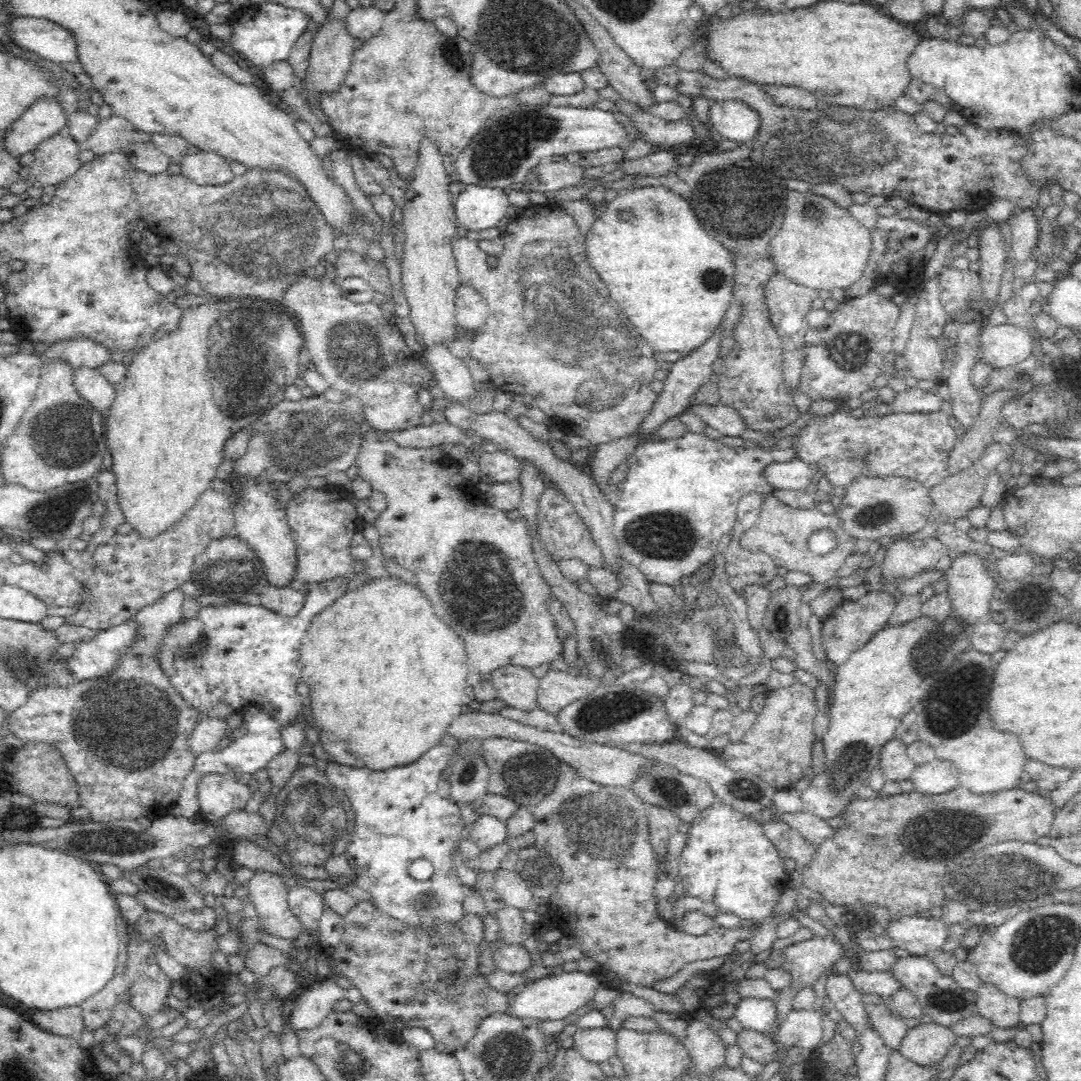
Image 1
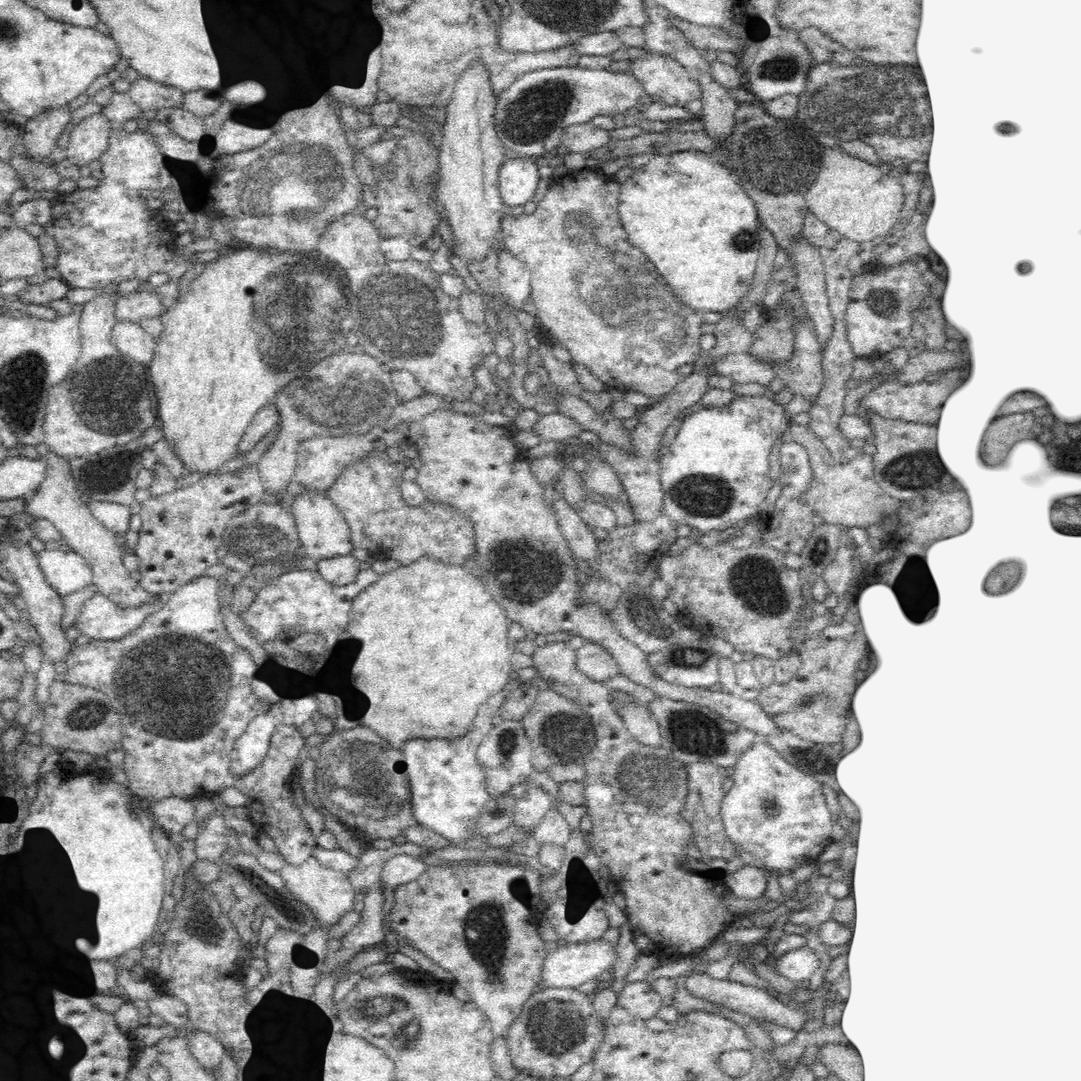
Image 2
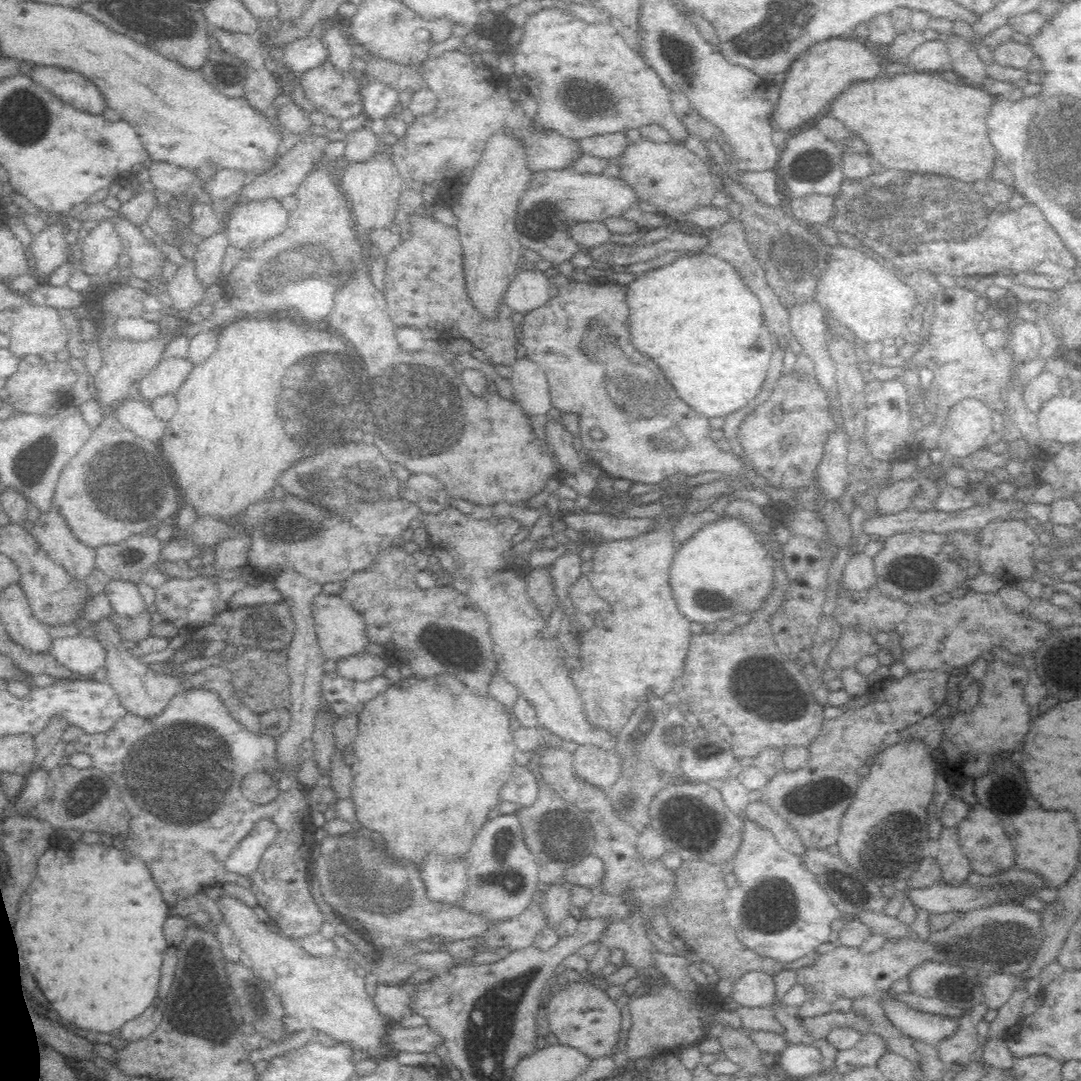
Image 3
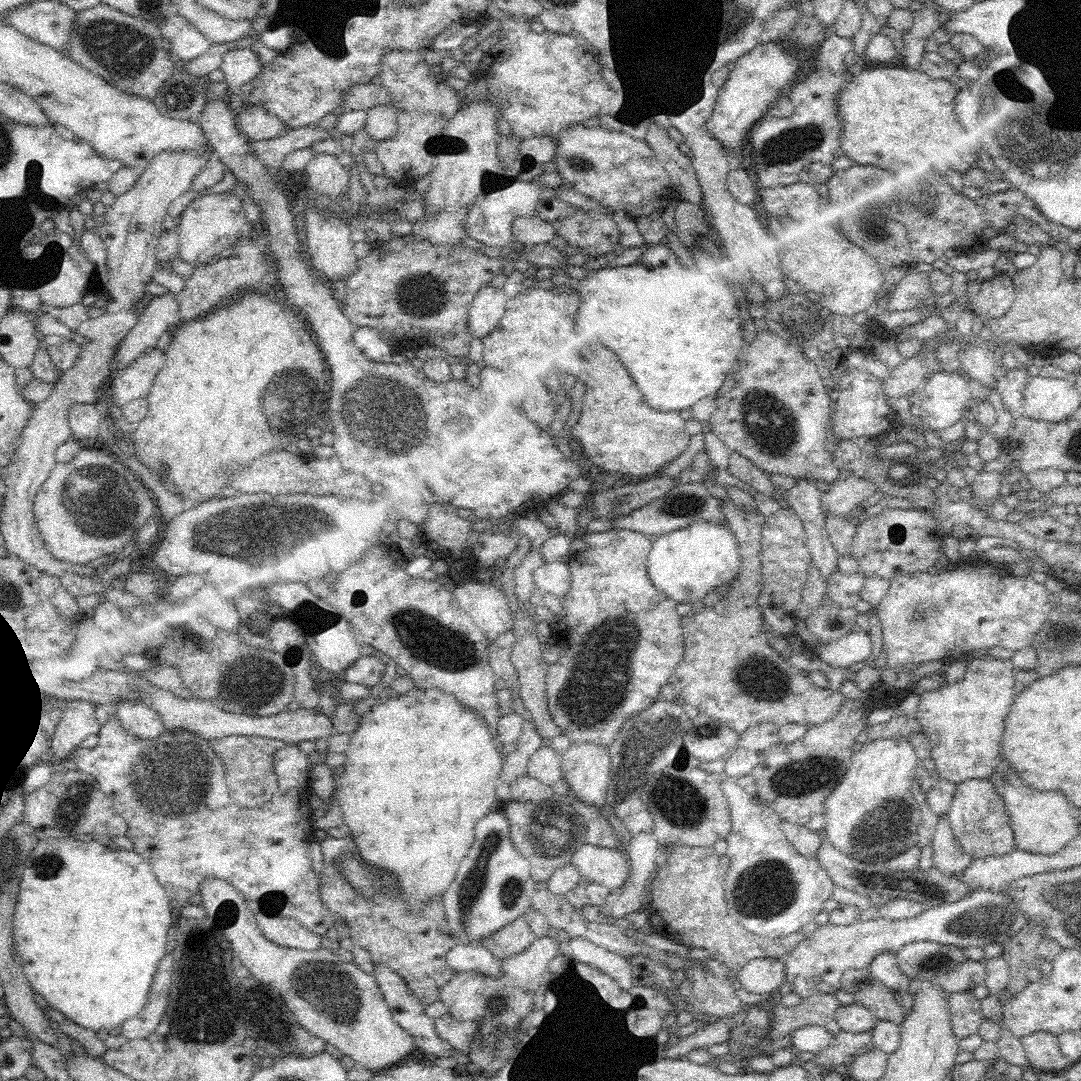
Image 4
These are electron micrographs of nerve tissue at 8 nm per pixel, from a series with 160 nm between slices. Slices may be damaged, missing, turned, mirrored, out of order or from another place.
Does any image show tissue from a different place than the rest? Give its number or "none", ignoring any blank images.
none

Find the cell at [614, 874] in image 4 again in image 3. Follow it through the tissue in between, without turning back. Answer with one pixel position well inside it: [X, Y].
[590, 873]

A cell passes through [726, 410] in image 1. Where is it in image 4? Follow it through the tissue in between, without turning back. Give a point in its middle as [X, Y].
[536, 343]

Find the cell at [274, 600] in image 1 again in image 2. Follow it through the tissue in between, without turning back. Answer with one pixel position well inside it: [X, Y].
[340, 572]

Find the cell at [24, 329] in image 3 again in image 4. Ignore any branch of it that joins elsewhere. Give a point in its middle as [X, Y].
[17, 338]

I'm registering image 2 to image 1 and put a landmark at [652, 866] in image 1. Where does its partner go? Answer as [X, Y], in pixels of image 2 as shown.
[698, 824]

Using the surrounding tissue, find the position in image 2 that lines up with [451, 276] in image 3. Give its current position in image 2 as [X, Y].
[437, 180]

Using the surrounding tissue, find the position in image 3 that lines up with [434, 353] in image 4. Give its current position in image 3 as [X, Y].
[473, 347]

